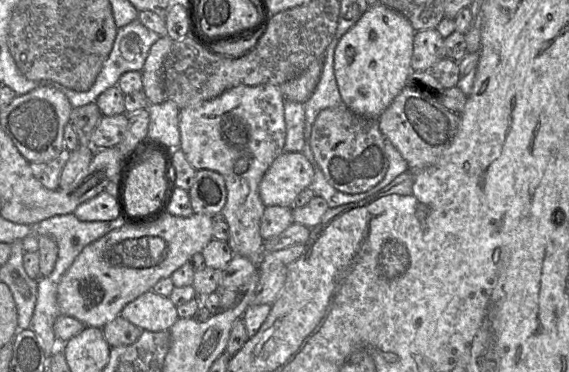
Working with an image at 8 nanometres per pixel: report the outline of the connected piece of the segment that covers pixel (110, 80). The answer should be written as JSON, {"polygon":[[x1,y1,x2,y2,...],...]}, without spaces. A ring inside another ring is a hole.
{"polygon":[[138,19,125,25,124,27,118,28,117,36,114,41,112,51,103,67,98,74,93,86,84,92,74,91,66,88,56,82,39,82,41,85,49,85,66,95,73,108,87,105,92,102,96,102,100,94,106,91,108,88,116,86,119,78,128,71,142,71,146,58,148,57,149,51,152,45,159,40,160,35,154,31,146,28]]}

